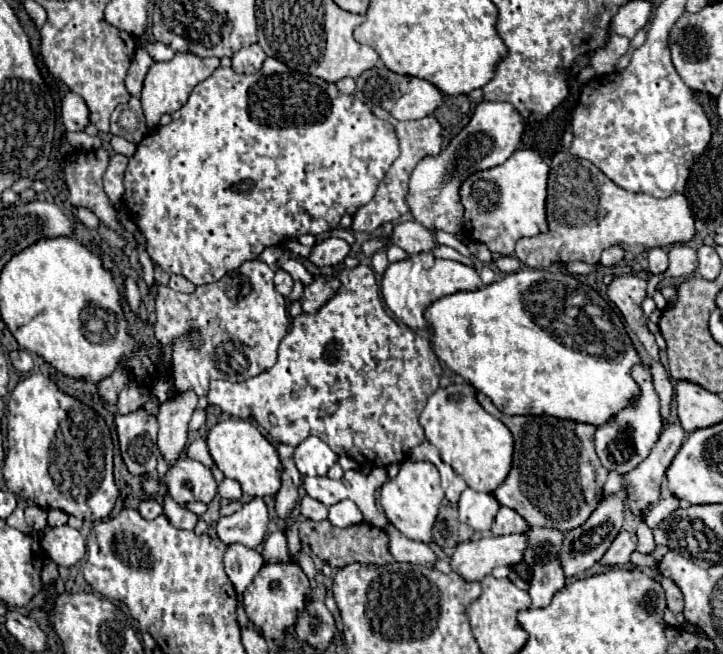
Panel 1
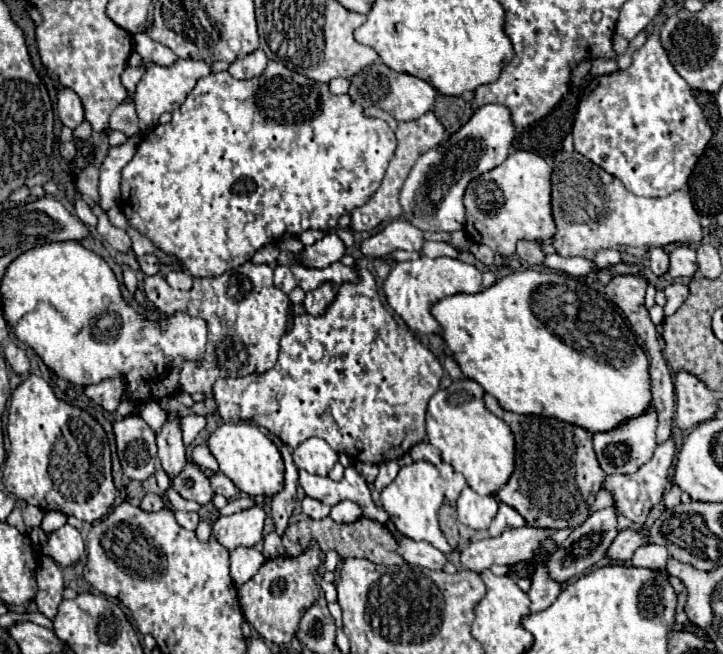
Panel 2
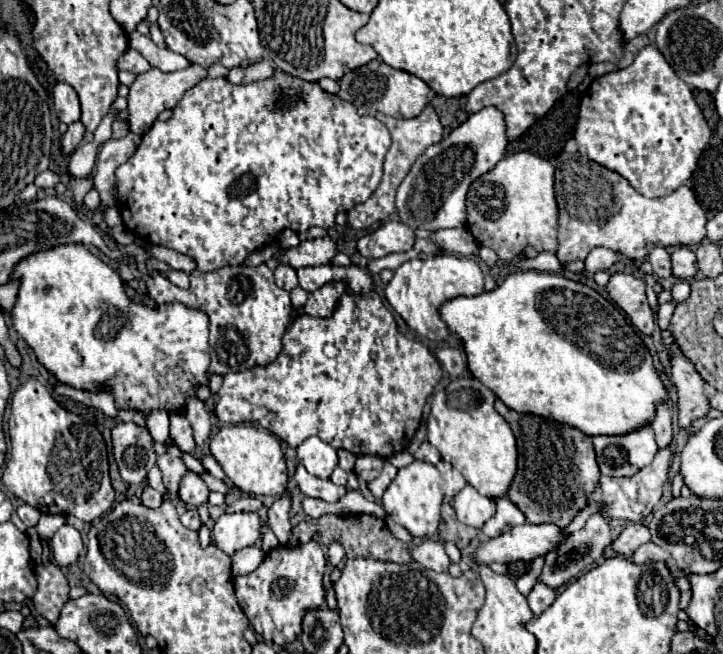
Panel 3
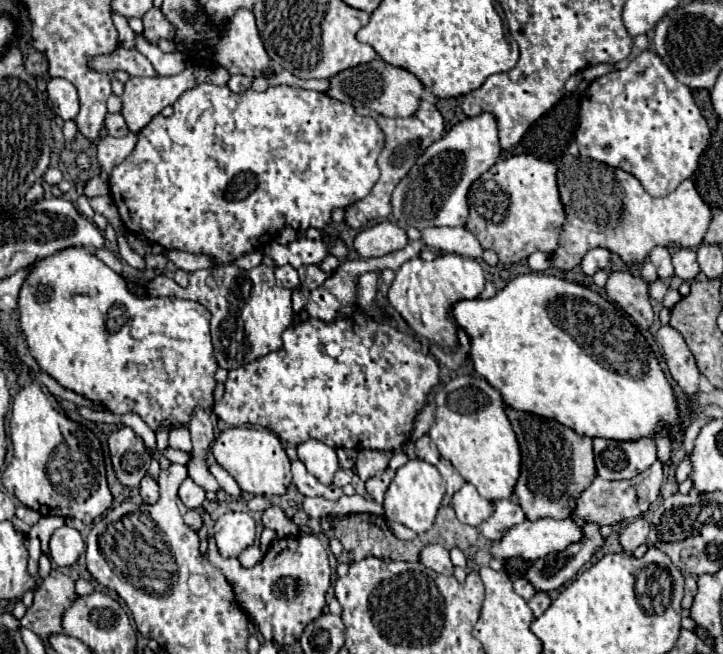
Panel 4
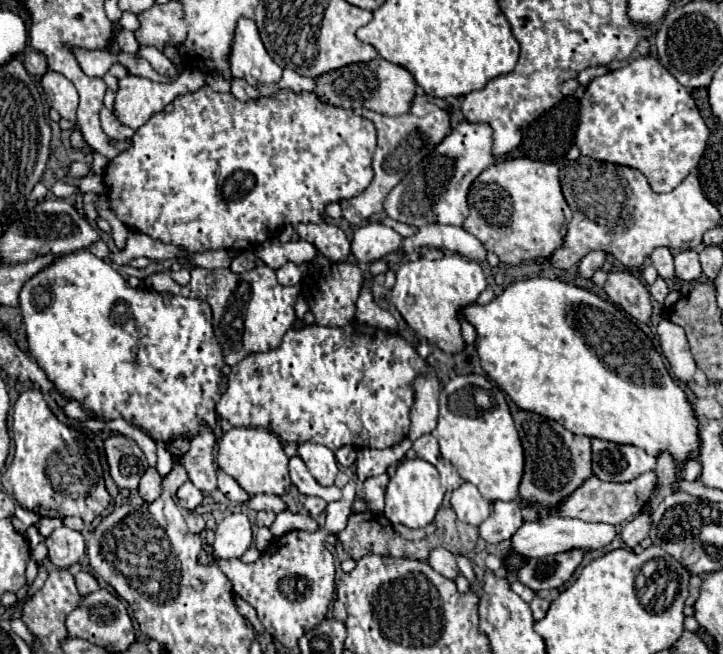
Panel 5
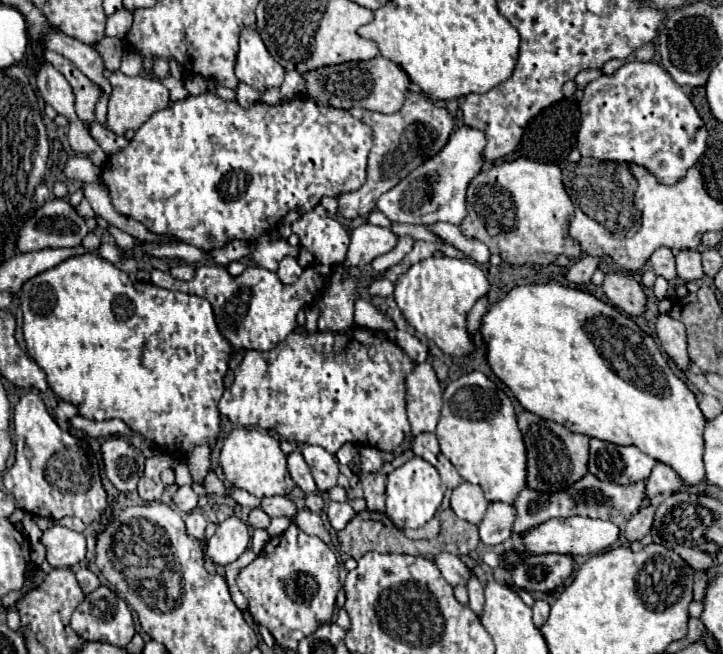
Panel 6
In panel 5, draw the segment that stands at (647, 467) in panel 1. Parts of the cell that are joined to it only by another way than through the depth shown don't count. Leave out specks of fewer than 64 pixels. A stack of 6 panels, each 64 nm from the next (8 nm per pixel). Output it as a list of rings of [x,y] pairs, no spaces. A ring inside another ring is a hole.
[[[650,470],[632,482],[616,482],[616,484],[602,482],[600,478],[592,476],[564,504],[560,504],[560,508],[556,508],[556,512],[552,512],[552,514],[580,518],[584,522],[604,522],[604,524],[614,524],[614,526],[624,524],[644,510],[644,506],[648,504],[648,500],[656,492],[656,486],[658,486],[656,470]]]

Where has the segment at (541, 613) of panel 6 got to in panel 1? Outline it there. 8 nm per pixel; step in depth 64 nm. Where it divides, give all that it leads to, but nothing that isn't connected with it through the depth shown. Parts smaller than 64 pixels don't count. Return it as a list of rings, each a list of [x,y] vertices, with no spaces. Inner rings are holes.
[[[530,528],[526,532],[526,550],[524,550],[524,562],[532,568],[532,582],[528,594],[532,596],[532,606],[534,608],[544,608],[550,604],[552,596],[564,588],[566,576],[562,570],[560,554],[562,554],[562,544],[564,544],[564,532],[556,528]]]

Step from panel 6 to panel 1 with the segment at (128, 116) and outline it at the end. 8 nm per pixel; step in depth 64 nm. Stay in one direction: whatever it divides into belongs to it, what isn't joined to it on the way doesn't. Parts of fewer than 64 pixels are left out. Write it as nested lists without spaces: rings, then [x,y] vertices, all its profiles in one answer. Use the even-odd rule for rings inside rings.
[[[178,52],[170,62],[154,62],[146,74],[142,96],[140,96],[148,128],[152,124],[156,126],[162,114],[174,114],[176,110],[180,110],[188,102],[188,96],[194,90],[194,86],[206,80],[218,66],[220,66],[218,58],[200,58],[190,52]]]

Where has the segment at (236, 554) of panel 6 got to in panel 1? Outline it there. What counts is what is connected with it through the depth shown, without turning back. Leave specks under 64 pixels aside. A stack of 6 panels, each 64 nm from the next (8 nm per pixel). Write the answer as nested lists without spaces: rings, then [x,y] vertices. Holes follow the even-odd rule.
[[[252,498],[232,516],[220,518],[216,524],[218,538],[228,544],[244,544],[248,548],[256,548],[262,544],[268,530],[268,508],[262,498]]]

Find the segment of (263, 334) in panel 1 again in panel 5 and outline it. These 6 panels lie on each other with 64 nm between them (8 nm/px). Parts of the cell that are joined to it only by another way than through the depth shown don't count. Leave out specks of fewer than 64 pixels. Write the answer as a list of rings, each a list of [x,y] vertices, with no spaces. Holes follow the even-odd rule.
[[[262,264],[242,274],[236,274],[230,268],[220,268],[220,270],[194,268],[192,280],[186,286],[176,284],[168,274],[160,272],[160,274],[148,276],[146,286],[150,286],[150,290],[156,290],[156,292],[170,292],[170,294],[200,298],[208,302],[214,314],[214,320],[212,320],[214,336],[220,344],[224,364],[228,366],[236,366],[250,354],[278,348],[282,344],[284,332],[296,320],[294,302],[300,294],[300,284],[280,286],[276,282],[276,274],[268,266],[262,266]]]

